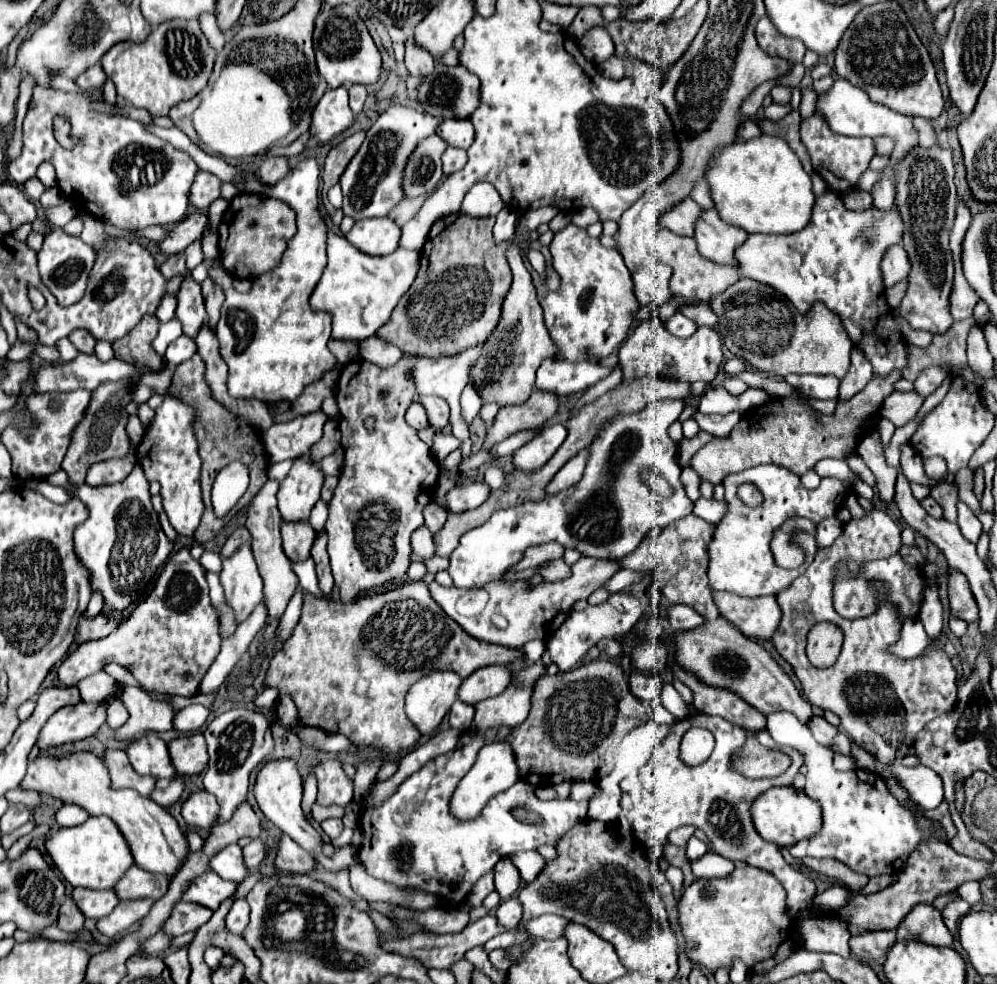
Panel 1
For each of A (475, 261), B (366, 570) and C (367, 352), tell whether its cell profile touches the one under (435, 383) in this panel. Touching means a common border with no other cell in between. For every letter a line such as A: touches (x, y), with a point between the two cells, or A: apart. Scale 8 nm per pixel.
A: touches (451, 354)
B: touches (413, 379)
C: apart

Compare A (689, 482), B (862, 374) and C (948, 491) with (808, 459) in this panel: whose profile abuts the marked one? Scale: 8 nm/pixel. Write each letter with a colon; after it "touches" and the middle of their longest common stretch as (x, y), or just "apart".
A: touches (696, 472)
B: touches (857, 392)
C: apart

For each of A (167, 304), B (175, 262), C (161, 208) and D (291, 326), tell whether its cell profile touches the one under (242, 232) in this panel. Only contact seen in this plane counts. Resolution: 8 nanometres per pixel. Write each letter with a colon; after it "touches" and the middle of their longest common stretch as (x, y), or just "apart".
A: apart
B: apart
C: apart
D: touches (289, 239)

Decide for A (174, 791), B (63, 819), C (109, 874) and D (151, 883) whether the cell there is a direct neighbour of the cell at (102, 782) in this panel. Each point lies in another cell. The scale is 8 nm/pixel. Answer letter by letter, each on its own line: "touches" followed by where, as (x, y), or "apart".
A: touches (157, 802)
B: touches (79, 806)
C: touches (121, 832)
D: touches (149, 871)

